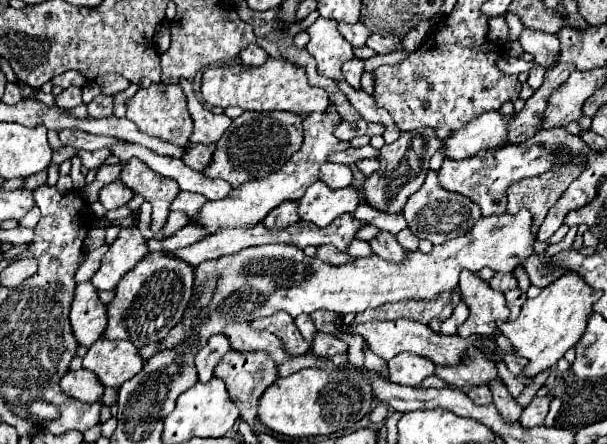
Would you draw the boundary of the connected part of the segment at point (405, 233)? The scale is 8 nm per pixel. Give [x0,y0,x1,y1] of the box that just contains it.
[396,229,420,251]

